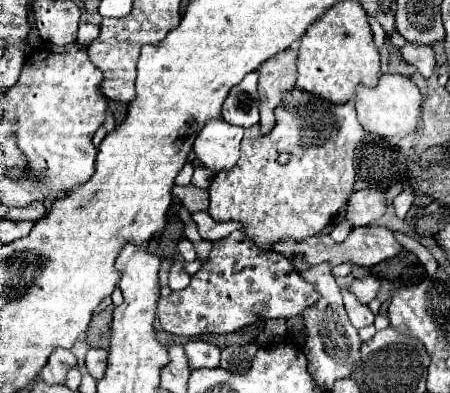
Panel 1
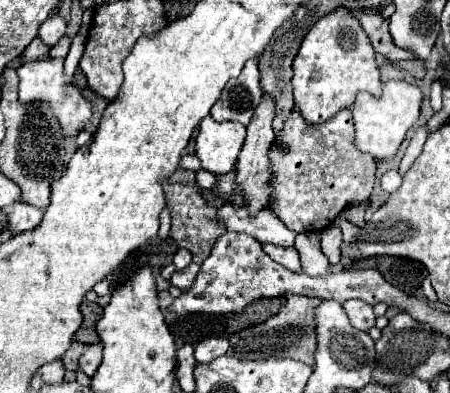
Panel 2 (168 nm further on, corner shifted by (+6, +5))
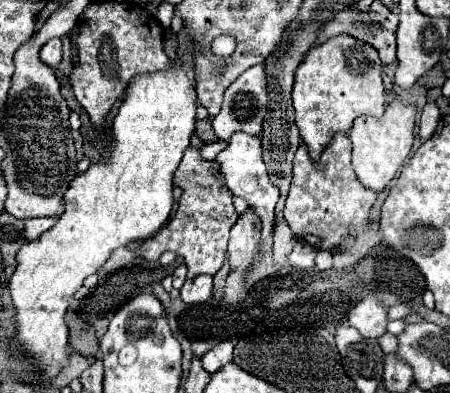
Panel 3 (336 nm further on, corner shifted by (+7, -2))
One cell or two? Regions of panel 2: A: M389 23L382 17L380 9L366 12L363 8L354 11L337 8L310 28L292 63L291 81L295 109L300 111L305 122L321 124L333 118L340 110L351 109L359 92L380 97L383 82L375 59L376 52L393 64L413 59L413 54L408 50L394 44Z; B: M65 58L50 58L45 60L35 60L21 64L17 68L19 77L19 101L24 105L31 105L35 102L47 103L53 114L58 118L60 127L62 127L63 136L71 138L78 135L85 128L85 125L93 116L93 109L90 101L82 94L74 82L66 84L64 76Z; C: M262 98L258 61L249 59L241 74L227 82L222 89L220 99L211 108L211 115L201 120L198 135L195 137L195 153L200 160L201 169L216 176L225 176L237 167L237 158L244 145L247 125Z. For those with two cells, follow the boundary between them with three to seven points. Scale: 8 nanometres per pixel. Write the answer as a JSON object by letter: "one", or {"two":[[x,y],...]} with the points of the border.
{"A":{"two":[[351,11],[350,13],[365,31],[375,52]]},"B":"one","C":{"two":[[211,115],[217,121],[234,120],[246,125]]}}

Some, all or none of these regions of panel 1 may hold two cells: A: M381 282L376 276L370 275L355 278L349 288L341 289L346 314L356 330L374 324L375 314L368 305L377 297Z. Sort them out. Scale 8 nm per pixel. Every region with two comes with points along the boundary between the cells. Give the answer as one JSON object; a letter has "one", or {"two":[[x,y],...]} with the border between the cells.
{"A":{"two":[[349,288],[363,304],[367,305]]}}

